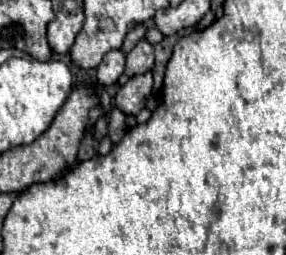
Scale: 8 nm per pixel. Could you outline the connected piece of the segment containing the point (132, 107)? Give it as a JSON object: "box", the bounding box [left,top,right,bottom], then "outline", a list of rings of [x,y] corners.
{"box":[116,72,152,116],"outline":[[[152,72],[130,78],[116,94],[116,108],[120,108],[124,114],[136,116],[146,106],[146,98],[152,94],[152,84]]]}

